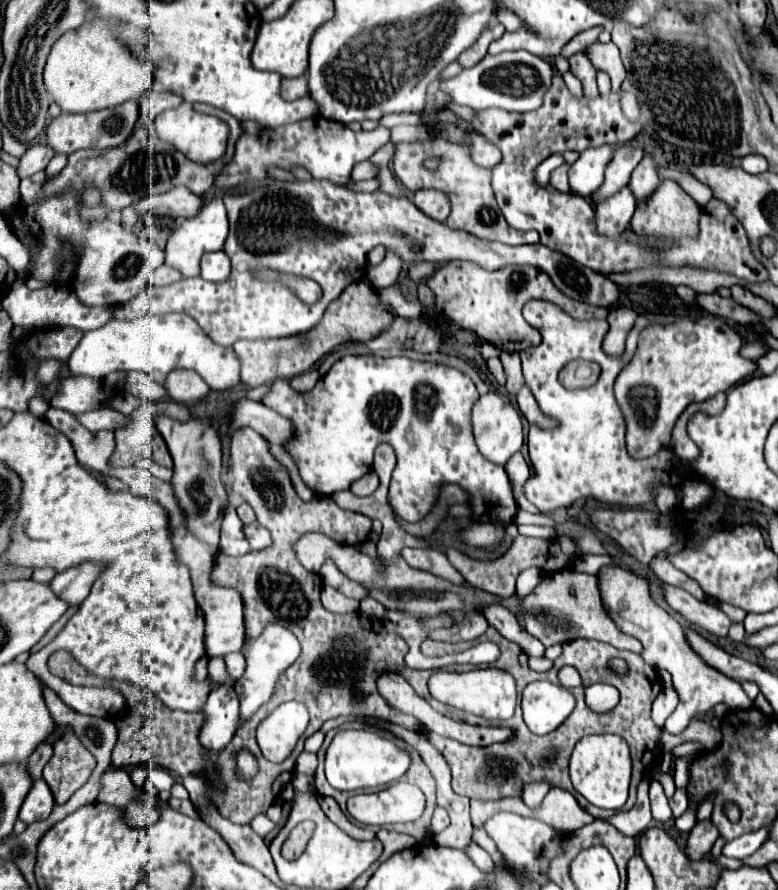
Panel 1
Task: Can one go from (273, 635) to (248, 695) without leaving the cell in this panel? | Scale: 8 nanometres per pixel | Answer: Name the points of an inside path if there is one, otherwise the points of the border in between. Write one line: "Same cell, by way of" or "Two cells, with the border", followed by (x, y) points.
Same cell, by way of (282, 652)

